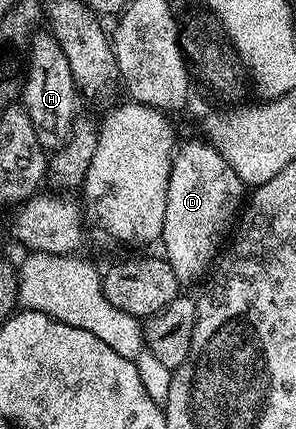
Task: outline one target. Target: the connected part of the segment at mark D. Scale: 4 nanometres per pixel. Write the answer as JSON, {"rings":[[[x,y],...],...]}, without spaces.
{"rings":[[[201,139],[183,142],[177,148],[172,159],[166,221],[160,239],[166,251],[164,257],[182,285],[201,278],[202,281],[211,270],[241,210],[244,201],[242,190],[244,184],[234,173],[233,167],[210,143]]]}

